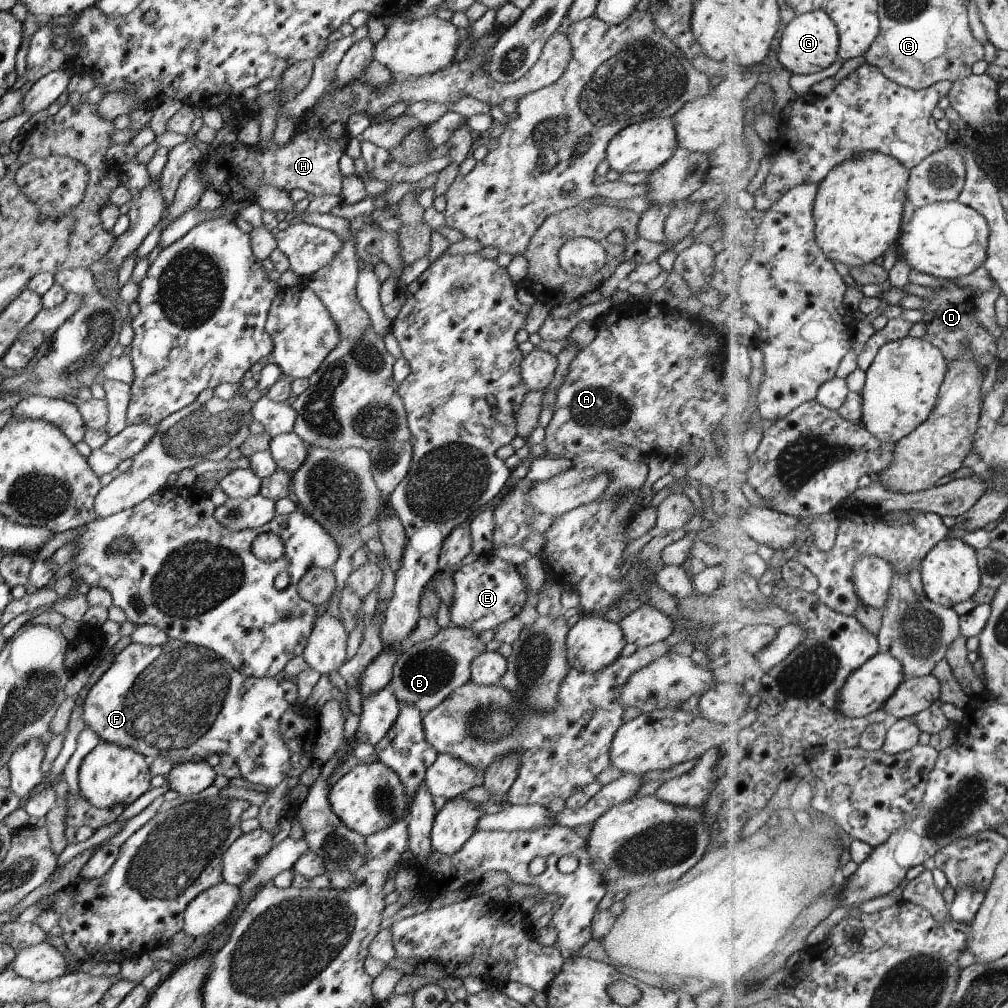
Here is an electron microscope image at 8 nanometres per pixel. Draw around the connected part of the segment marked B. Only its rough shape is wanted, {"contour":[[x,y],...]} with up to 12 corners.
{"contour":[[449,622],[393,663],[387,688],[423,716],[485,651]]}

